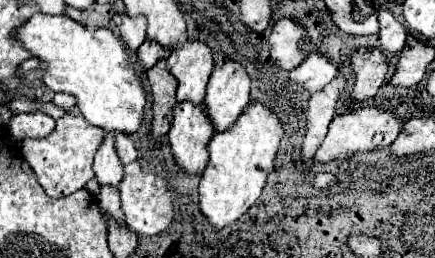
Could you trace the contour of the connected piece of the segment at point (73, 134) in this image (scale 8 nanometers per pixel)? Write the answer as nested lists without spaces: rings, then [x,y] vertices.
[[[66,114],[56,120],[56,130],[48,138],[20,144],[20,152],[38,176],[40,186],[52,198],[68,196],[86,186],[92,178],[92,160],[104,142],[104,130],[86,122],[82,116]]]

